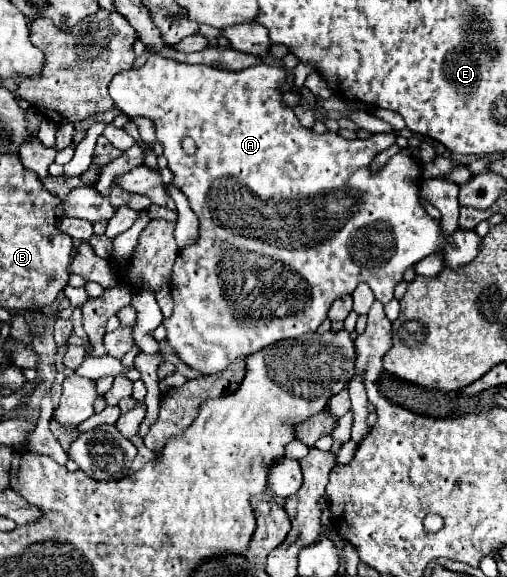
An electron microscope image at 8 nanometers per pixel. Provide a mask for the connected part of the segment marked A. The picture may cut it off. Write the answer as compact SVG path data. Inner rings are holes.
M153 54L147 58L147 62L141 68L137 68L137 70L131 68L131 70L125 70L121 74L115 74L111 84L109 84L111 98L127 116L131 116L131 118L145 116L145 118L151 118L155 122L157 140L163 144L163 148L165 148L163 154L169 160L169 170L175 174L173 184L181 188L181 192L189 200L191 210L199 218L199 238L193 244L181 248L179 256L175 260L173 278L171 278L173 314L163 320L163 326L167 328L167 344L177 352L181 362L185 362L189 368L193 368L205 376L219 374L237 358L251 356L251 354L255 354L255 352L259 352L259 350L263 350L263 348L267 348L279 340L299 338L303 334L315 332L317 326L327 318L327 312L329 312L329 306L333 304L333 300L337 300L345 294L351 294L359 282L369 284L375 298L379 302L387 304L393 298L393 288L397 286L397 282L403 280L403 272L409 266L415 266L425 256L433 254L435 250L441 250L445 254L445 264L451 268L457 268L457 266L471 262L479 252L481 238L471 230L457 230L449 242L441 236L439 222L429 218L429 214L425 212L425 208L419 202L421 166L409 154L407 148L399 150L387 162L387 166L381 172L377 172L377 174L369 172L371 158L395 142L393 134L373 134L367 140L359 140L359 138L347 140L347 138L333 134L333 132L317 134L311 128L305 128L297 120L293 110L281 102L279 84L285 82L285 76L287 74L283 68L267 66L267 64L251 66L249 70L241 70L241 72L227 72L227 70L217 70L217 68L201 66L201 64L185 64L185 62L177 62L177 60L163 58L159 54ZM185 136L191 136L197 144L197 152L193 156L187 156L181 148L181 140Z

